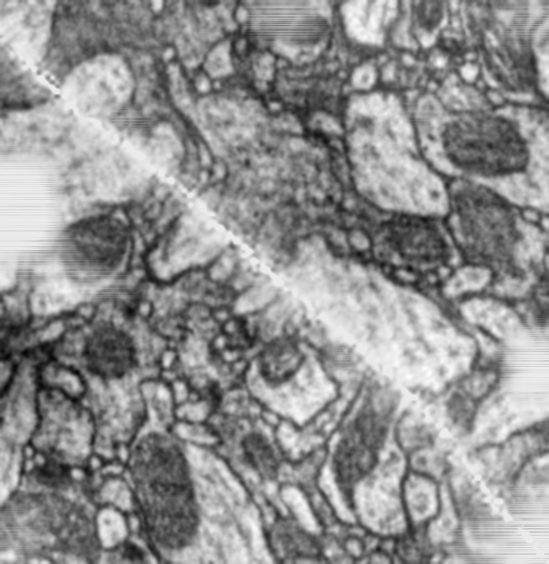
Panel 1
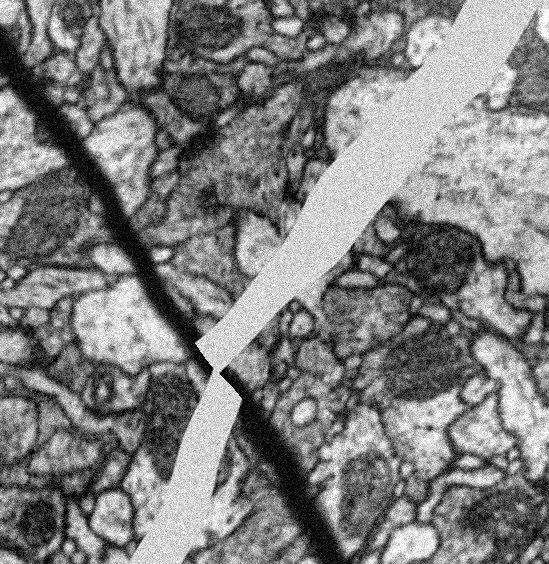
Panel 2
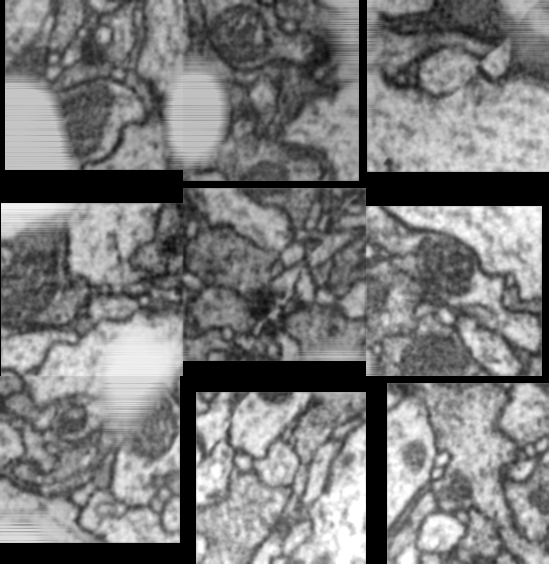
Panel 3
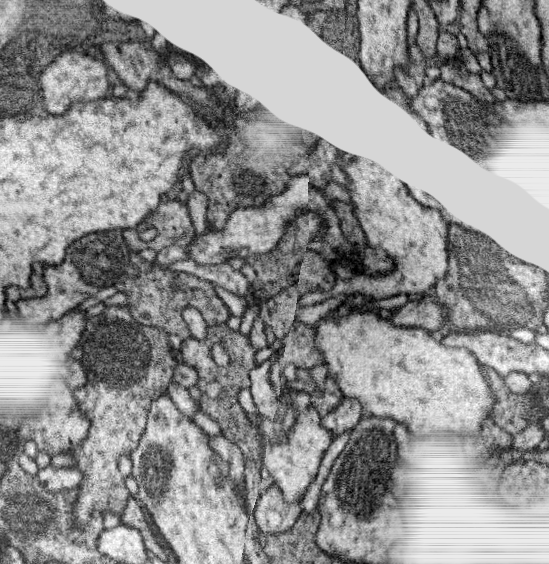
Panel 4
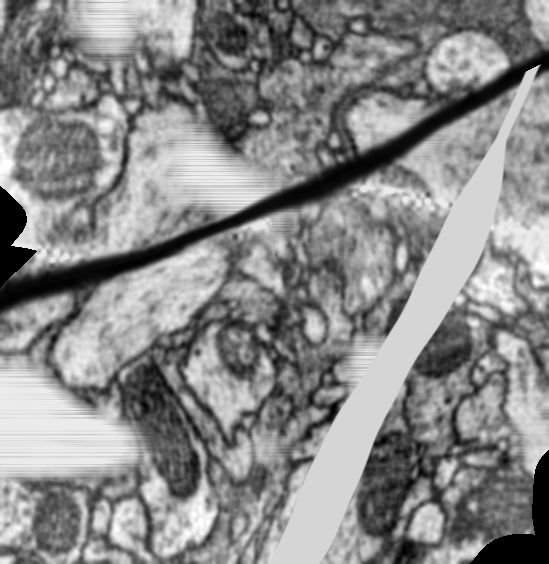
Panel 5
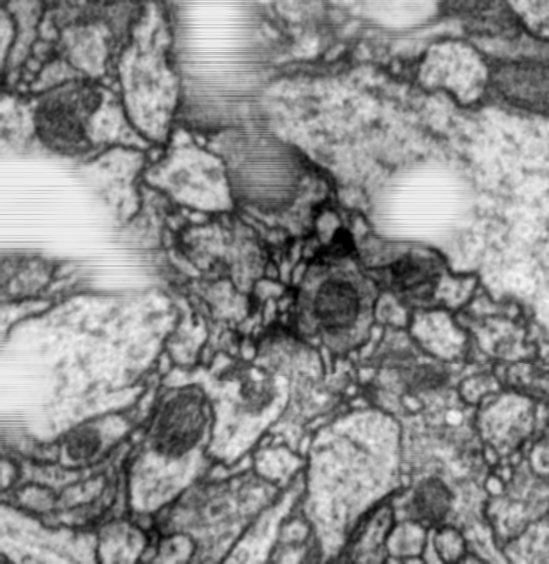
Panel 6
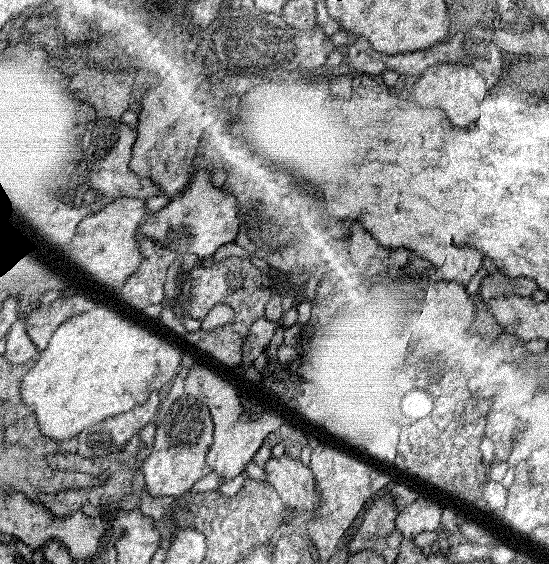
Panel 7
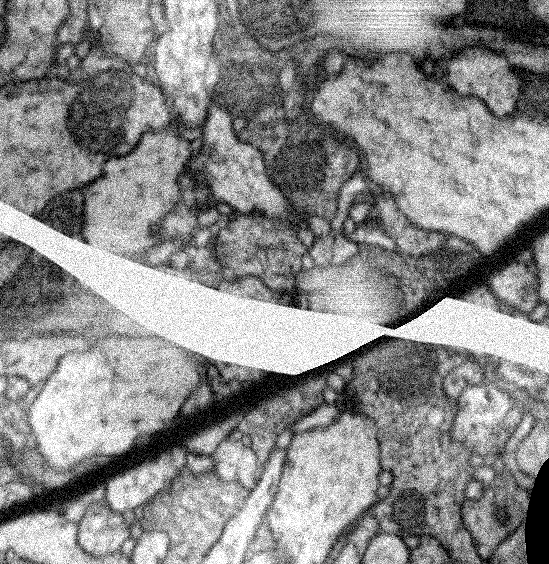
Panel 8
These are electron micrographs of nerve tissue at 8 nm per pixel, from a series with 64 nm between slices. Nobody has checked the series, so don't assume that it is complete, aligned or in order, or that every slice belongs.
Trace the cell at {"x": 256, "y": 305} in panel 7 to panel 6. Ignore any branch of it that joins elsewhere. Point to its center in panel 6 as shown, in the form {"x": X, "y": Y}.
{"x": 240, "y": 246}

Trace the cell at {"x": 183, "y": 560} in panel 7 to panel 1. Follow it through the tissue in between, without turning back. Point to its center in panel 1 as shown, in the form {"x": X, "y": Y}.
{"x": 380, "y": 563}

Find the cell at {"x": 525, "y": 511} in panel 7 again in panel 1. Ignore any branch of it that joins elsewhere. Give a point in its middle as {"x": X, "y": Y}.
{"x": 46, "y": 516}

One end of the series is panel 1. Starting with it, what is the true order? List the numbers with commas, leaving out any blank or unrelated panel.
1, 5, 2, 4, 3, 8, 6, 7

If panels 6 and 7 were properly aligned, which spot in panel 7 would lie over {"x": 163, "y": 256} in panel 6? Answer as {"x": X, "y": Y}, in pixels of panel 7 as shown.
{"x": 162, "y": 310}

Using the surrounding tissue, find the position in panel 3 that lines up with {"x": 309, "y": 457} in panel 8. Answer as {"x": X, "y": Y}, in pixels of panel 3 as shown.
{"x": 353, "y": 452}

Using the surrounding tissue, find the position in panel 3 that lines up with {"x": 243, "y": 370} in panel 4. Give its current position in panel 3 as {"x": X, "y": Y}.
{"x": 310, "y": 342}

